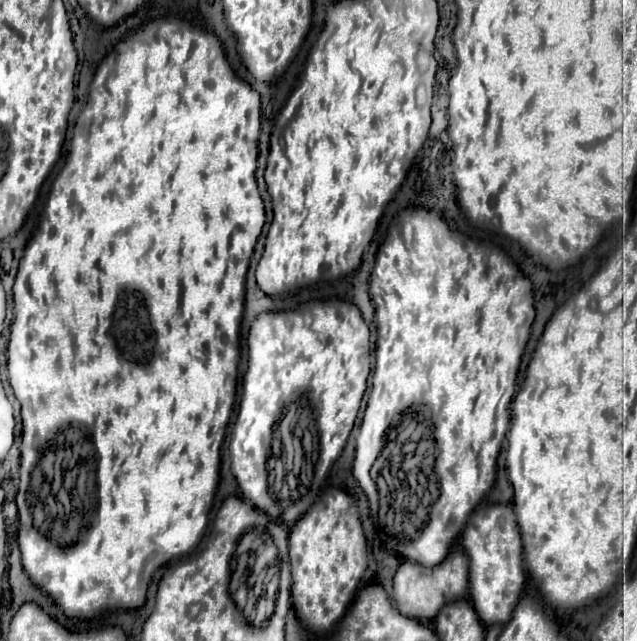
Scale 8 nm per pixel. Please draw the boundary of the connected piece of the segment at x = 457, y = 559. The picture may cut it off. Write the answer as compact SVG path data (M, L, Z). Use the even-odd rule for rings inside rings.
M460 551L450 553L436 567L422 567L414 561L402 561L402 565L398 567L398 571L394 575L394 603L396 603L398 611L420 623L432 623L436 619L438 611L446 603L454 603L458 599L468 597L466 567L468 567L468 559Z

